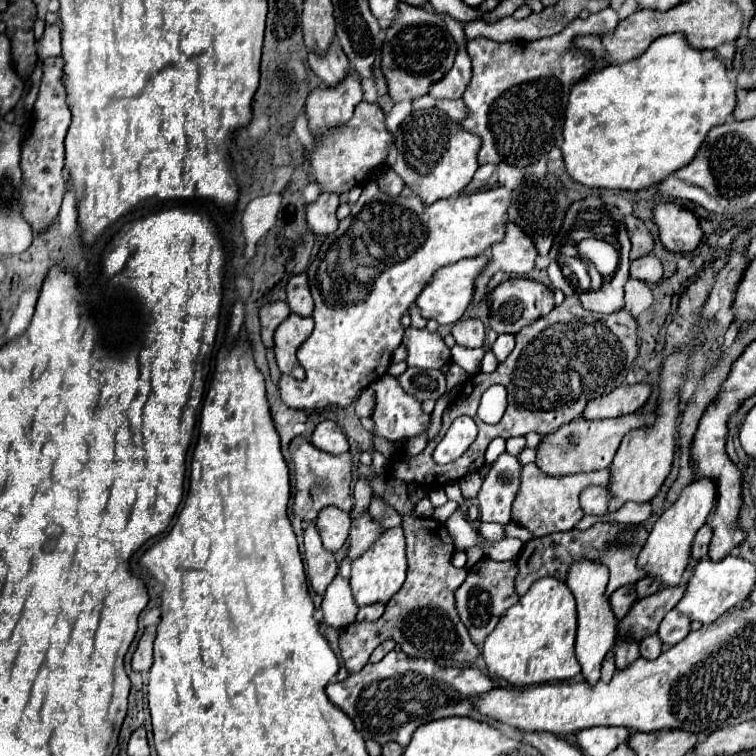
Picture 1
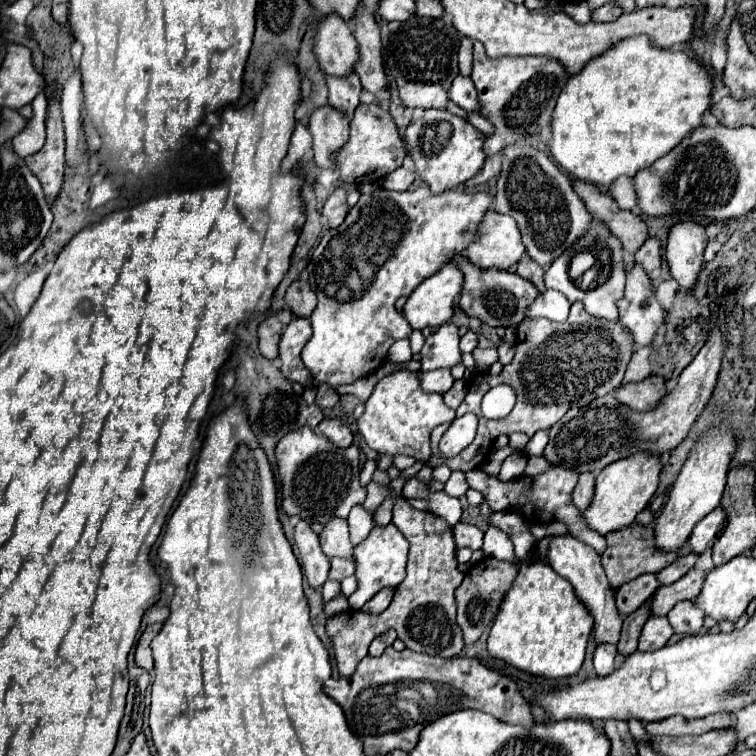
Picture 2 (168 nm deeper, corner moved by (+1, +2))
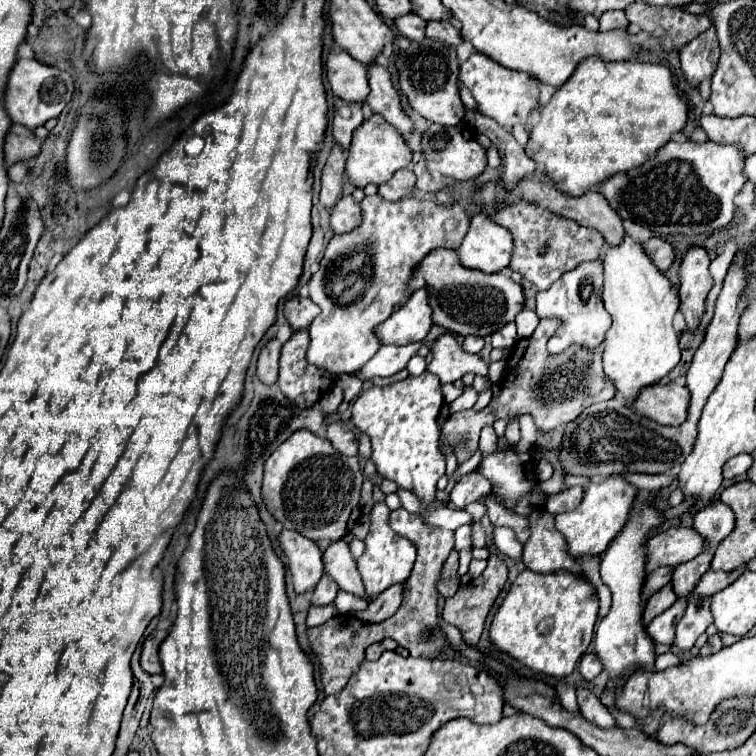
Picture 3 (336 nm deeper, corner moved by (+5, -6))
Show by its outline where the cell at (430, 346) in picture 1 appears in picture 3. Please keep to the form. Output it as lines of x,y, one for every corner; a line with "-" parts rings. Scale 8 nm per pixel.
444,332
434,342
430,352
432,362
428,364
426,372
436,374
440,382
454,382
468,372
476,372
480,376
488,374
488,364
478,354
466,354
456,342
456,336
450,332

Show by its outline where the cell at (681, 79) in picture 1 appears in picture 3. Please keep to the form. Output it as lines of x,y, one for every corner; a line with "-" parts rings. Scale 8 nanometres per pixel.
592,56
592,58
582,60
582,64
566,80
566,84
560,86
556,90
556,94
550,98
550,102
540,110
540,122
530,130
530,140
526,144
526,152
534,162
544,166
544,172
548,172
548,176
552,176
552,180
556,180
556,188
564,188
564,192
572,192
572,196
582,196
588,190
596,190
598,184
612,178
614,174
638,168
640,164
644,164
652,156
656,156
656,152
672,138
672,134
684,130
686,122
688,122
688,106
682,100
682,96
676,92
676,84
672,82
672,72
664,64
646,64
646,62
630,62
630,60
626,60
626,62
604,62
600,56

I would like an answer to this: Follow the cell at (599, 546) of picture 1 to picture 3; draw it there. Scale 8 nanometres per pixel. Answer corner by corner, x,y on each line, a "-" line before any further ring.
676,526
662,530
652,536
646,546
646,572
654,572
660,566
676,568
692,558
696,558
704,550
704,540
692,532
688,526

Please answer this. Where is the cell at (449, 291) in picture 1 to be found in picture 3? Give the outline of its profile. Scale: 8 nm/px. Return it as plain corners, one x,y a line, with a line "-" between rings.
416,290
406,304
402,304
388,320
376,328
376,336
384,344
412,344
426,338
432,328
432,308
428,304
428,290

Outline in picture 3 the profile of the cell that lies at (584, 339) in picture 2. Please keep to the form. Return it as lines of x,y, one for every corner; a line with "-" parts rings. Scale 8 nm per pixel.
544,318
530,338
518,340
514,344
508,358
508,378
500,386
500,394
492,398
490,406
480,412
470,408
450,414
450,418
444,422
440,448
444,446
444,442
448,442
456,454
458,464
466,462
478,450
480,430
484,426
492,426
498,418
508,418
512,422
518,420
522,414
530,414
536,422
536,428
540,432
548,432
564,426
566,422
572,422
584,408
588,408
588,404
614,398
616,386
612,386
612,380
604,374
602,368
602,346
590,350
580,344
572,344
560,354
550,354
546,350
548,338
556,332
560,324
562,322
558,318

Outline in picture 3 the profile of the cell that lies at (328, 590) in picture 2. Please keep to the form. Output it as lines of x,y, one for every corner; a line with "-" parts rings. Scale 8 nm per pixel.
328,604
328,606
312,606
310,612
308,612
308,618
306,618
306,624
308,626
318,626
318,624
324,624
326,620
330,620
336,614
338,614
338,610
336,610
334,604

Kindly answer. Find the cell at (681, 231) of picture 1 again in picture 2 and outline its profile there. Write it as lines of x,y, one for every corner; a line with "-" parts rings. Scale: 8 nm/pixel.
678,222
670,230
666,260
672,278
686,292
694,290
698,274
704,268
706,244
708,244
708,236
704,232
704,226
696,222

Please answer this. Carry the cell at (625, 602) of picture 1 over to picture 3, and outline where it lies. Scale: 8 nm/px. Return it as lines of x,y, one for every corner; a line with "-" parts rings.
660,568
652,574
648,574
646,582
642,586
642,600
648,600
654,592
658,592
662,586
666,586
670,582
670,576
672,576
672,570
668,570
668,568

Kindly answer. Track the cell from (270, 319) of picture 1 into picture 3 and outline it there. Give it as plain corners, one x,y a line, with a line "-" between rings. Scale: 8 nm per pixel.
270,338
258,356
258,368
256,374
264,384
274,384
278,380
278,358
280,358
282,344
278,338

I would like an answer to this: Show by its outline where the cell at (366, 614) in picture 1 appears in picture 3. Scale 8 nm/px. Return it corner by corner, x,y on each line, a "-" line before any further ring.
394,584
392,588
384,590
380,596
372,598
368,608
362,612
356,612
356,616
364,622
382,622
390,618
400,604
402,604
402,586

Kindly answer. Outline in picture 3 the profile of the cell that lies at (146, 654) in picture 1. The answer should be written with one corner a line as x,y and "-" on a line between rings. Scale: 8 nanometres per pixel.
154,630
142,646
142,654
140,654
140,666
144,672
148,674
160,674
162,672
162,664
158,658
158,646
160,642
166,638
166,630

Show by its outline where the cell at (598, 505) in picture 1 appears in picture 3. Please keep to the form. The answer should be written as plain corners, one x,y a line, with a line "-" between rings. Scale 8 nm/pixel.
572,486
572,488
566,488
554,496
548,498
546,502
546,510
550,514
562,514
562,512
572,512
578,508
578,504
582,502
582,494
584,494
584,488
582,486

